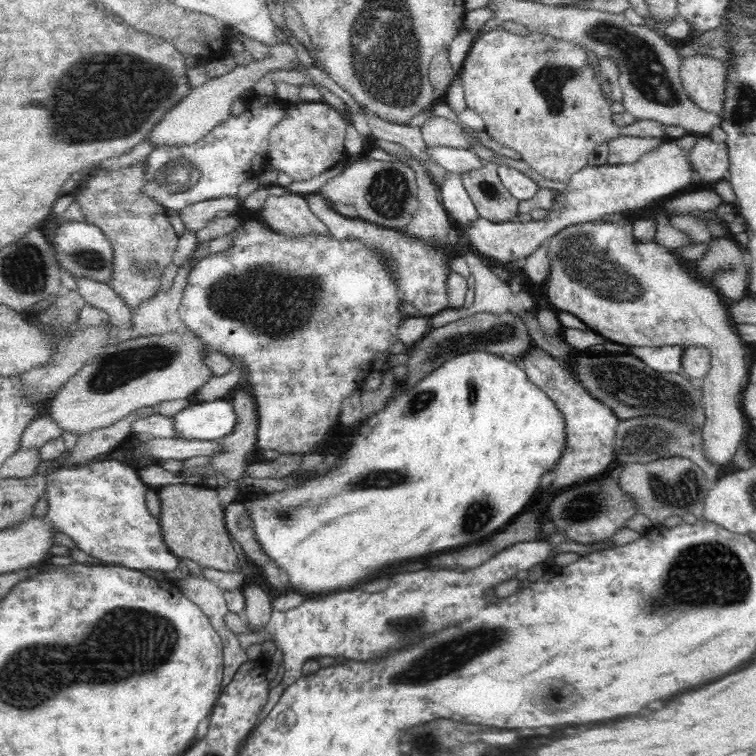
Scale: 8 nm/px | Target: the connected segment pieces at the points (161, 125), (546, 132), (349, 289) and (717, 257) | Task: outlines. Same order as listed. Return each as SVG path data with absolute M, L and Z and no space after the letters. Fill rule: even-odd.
M288 42L284 44L275 43L268 48L268 54L262 60L250 60L248 64L236 65L234 70L218 76L218 78L206 79L204 83L196 88L190 88L188 94L172 105L164 112L164 116L153 128L151 138L155 144L160 142L185 142L186 140L200 140L209 129L214 128L220 120L224 120L230 113L230 106L236 97L243 96L252 90L253 86L263 77L270 73L292 71L301 66L302 59L298 58L298 48L294 48Z
M503 28L489 31L481 37L474 39L471 50L467 54L467 57L460 68L460 73L461 77L463 78L467 106L481 114L481 117L485 122L485 130L491 136L491 138L497 140L504 146L509 146L510 148L520 152L523 159L526 160L530 166L533 166L536 172L543 174L546 178L553 178L554 181L569 183L571 181L571 176L575 172L578 172L581 168L584 168L589 164L587 161L588 156L591 152L594 152L594 149L598 145L609 143L611 140L614 140L619 136L660 138L661 136L665 135L665 130L662 129L662 125L653 120L642 119L634 124L626 124L626 126L623 124L616 124L614 114L612 114L612 110L610 110L610 105L608 102L606 102L603 91L600 88L601 86L594 77L594 67L588 63L586 55L582 53L578 46L575 46L572 43L566 43L560 39L541 35L540 33L536 32L532 32L531 35L526 35L523 37L521 35L509 33Z
M246 221L236 230L238 235L234 238L234 246L226 253L211 254L200 260L188 278L183 296L181 298L179 314L183 324L190 329L203 333L203 340L207 340L210 348L219 348L222 352L227 352L229 356L240 357L243 364L251 368L252 385L256 388L258 407L258 430L257 449L276 450L281 455L290 455L301 462L305 456L314 452L314 446L318 446L330 432L330 428L338 425L340 404L348 394L361 389L362 380L368 371L371 370L370 358L380 352L387 350L390 345L398 340L397 330L403 322L402 314L398 310L400 300L398 298L397 287L385 272L385 268L377 261L367 248L361 244L349 243L348 241L337 241L328 236L288 238L278 234L276 231L262 226L256 221Z
M715 238L710 253L710 256L695 262L700 274L734 303L749 295L749 269L735 240Z

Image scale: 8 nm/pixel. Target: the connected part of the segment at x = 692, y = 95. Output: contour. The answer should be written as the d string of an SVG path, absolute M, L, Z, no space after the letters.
M704 54L681 58L678 62L678 77L686 98L692 104L709 113L720 113L721 93L724 92L724 71L720 68L720 59Z

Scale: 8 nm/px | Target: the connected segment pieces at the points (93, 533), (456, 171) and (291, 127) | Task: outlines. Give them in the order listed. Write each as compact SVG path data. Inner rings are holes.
M116 460L60 469L49 476L48 515L77 542L80 550L105 564L159 569L174 575L181 563L180 556L167 547L159 520L148 510L147 487L134 468Z
M443 146L430 149L429 152L442 166L447 166L452 174L459 176L461 173L481 169L487 163L473 149Z
M302 100L295 103L269 132L270 166L278 172L285 172L296 182L310 180L322 174L344 158L346 126L348 122L342 113L326 103Z

